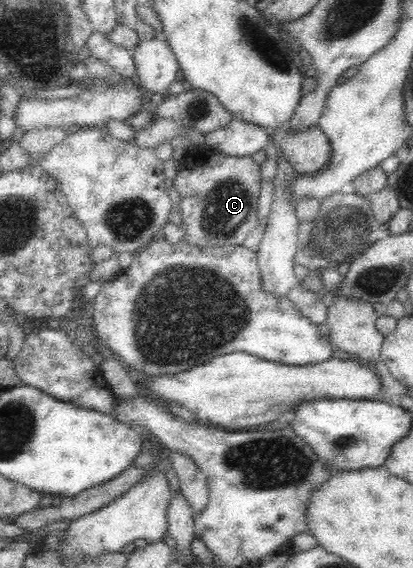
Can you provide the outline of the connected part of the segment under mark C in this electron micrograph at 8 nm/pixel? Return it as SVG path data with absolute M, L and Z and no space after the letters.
M206 145L193 146L189 154L181 159L179 172L172 179L172 187L181 197L181 226L185 229L184 240L197 244L199 247L224 247L226 245L241 245L251 231L258 225L258 197L262 189L260 164L254 161L252 155L236 157L218 152L212 152Z

